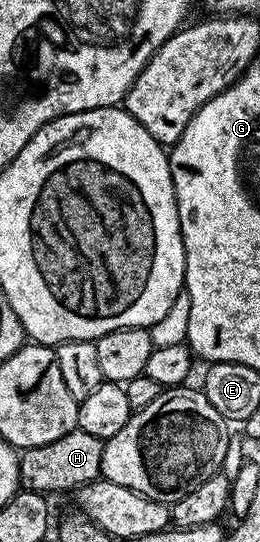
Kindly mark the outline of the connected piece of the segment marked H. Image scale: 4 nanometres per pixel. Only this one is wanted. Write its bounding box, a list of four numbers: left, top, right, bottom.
[19,430,104,493]

